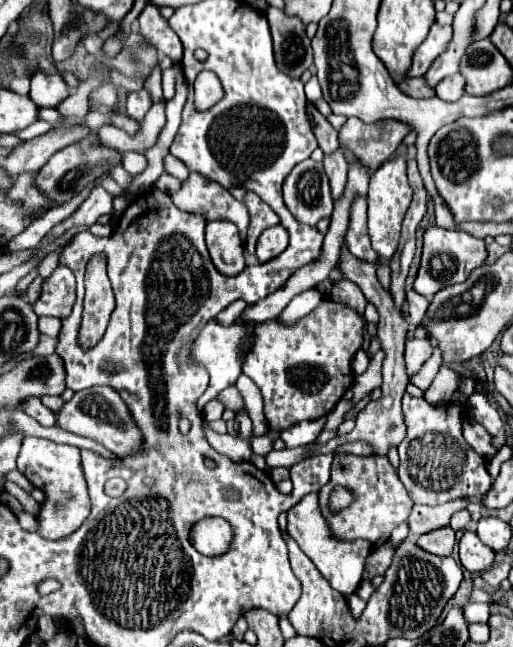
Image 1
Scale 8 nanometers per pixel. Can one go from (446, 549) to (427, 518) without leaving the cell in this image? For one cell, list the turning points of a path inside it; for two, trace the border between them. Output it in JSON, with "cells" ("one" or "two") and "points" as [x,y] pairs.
{"cells":"two","points":[[415,539],[418,539],[420,536],[422,536],[422,534],[427,534],[432,530],[437,530],[438,528],[443,528],[444,526],[450,525]]}

